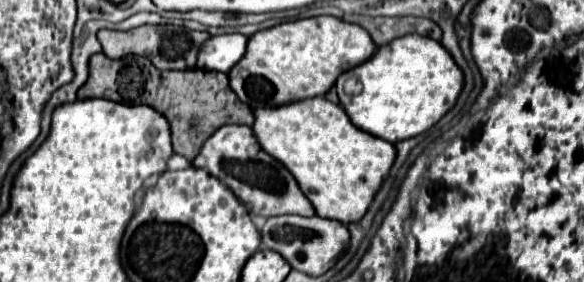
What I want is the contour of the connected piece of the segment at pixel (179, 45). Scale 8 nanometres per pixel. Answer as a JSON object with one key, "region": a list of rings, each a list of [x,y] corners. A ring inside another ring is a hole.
{"region":[[[141,25],[131,31],[101,29],[97,33],[97,39],[103,45],[103,53],[107,57],[119,59],[125,55],[145,55],[157,69],[193,69],[197,63],[199,49],[209,37],[211,35],[205,31],[191,31],[191,29],[173,27],[173,25]]]}

